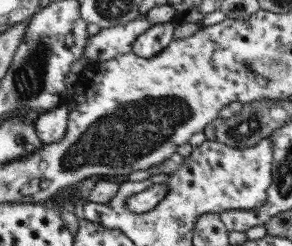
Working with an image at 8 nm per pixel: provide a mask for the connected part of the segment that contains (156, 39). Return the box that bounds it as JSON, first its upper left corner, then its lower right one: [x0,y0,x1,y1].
[131,22,174,58]

